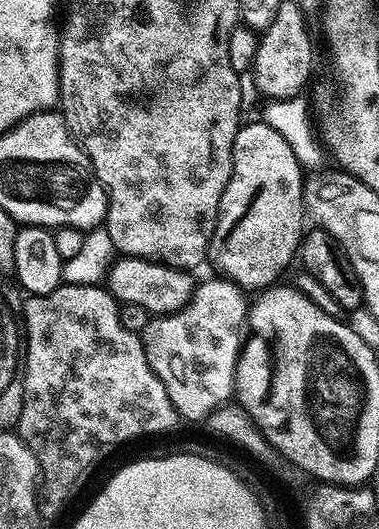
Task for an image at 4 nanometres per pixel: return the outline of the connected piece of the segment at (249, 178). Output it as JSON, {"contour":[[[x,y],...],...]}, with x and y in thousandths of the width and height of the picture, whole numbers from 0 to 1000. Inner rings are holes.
{"contour":[[[697,229],[644,231],[615,267],[615,319],[604,350],[583,372],[578,408],[557,442],[551,497],[570,505],[586,526],[607,527],[625,543],[644,546],[702,546],[781,488],[792,457],[805,442],[805,393],[799,388],[802,318],[776,295],[736,250]]]}

